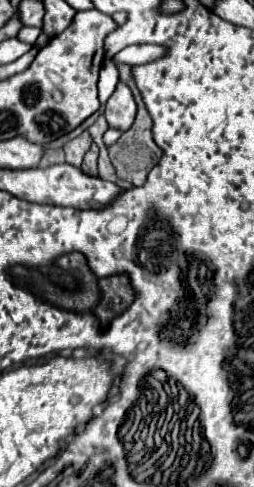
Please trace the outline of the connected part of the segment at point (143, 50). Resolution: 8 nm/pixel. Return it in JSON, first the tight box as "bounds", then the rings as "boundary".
{"bounds":[114,45,166,65],"boundary":[[[130,45],[126,49],[122,49],[114,61],[116,63],[128,63],[128,65],[144,65],[144,63],[152,63],[156,59],[162,59],[166,53],[164,53],[164,47],[160,45]]]}

